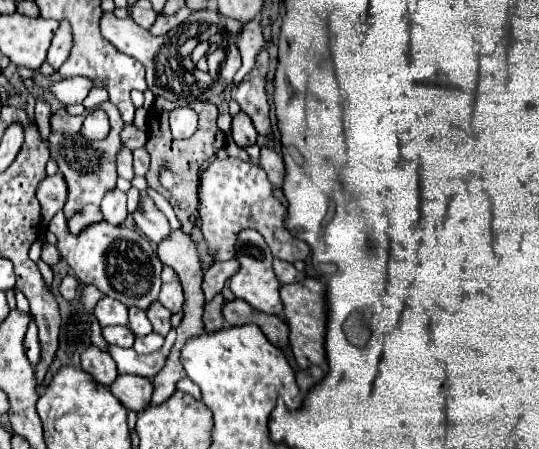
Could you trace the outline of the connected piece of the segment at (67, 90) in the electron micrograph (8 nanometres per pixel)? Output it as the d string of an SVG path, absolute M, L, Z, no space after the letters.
M72 77L72 79L62 79L62 81L56 81L50 85L50 91L52 95L64 103L64 105L76 105L76 103L82 103L88 95L88 91L92 89L92 83L90 79L86 77Z

